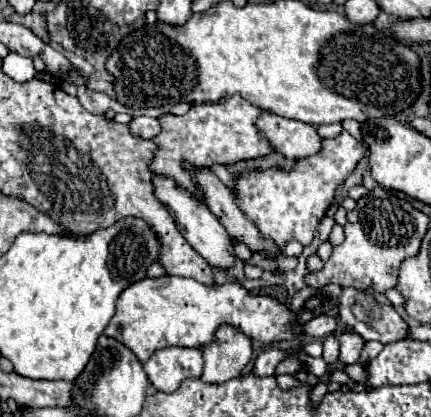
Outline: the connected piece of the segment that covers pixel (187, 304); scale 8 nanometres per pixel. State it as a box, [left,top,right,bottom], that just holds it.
[105,276,297,362]

